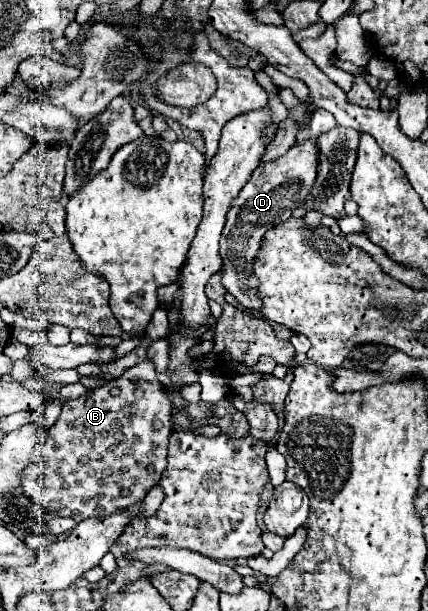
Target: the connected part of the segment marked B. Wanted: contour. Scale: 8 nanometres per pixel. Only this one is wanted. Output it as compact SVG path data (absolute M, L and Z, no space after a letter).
M145 360L121 374L121 378L91 390L89 396L69 400L61 408L61 416L49 428L49 440L37 448L39 458L21 472L21 492L35 504L41 504L49 514L73 518L75 522L87 518L111 516L111 512L125 510L145 498L145 494L159 484L167 466L167 446L173 432L171 402L163 394L163 386L155 376L155 366Z

